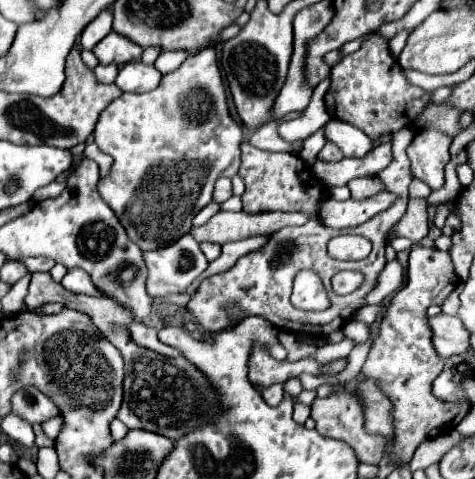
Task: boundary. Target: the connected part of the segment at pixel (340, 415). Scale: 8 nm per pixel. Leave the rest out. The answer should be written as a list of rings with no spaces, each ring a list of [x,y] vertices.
[[[341,387],[337,393],[331,393],[325,399],[315,399],[311,405],[311,417],[317,421],[317,433],[319,435],[331,437],[331,439],[343,439],[345,443],[349,443],[355,449],[355,453],[359,455],[359,461],[379,463],[381,457],[385,455],[387,439],[381,435],[369,435],[363,429],[363,405],[353,391]]]

